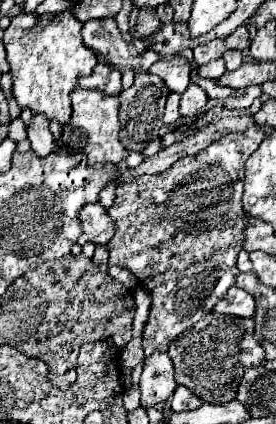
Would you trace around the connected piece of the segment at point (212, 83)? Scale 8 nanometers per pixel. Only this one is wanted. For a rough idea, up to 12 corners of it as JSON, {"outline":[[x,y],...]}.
{"outline":[[191,49],[184,55],[191,65],[191,83],[204,89],[209,99],[235,96],[237,90],[220,86],[216,80],[197,76],[198,64]]}

